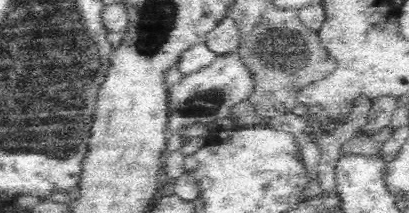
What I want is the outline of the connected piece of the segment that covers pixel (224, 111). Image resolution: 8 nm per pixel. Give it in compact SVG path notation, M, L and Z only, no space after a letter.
M238 52L217 56L213 63L192 74L183 76L174 86L166 87L166 134L185 135L196 124L211 124L218 118L228 117L230 108L252 93L253 81L248 69L242 65Z

